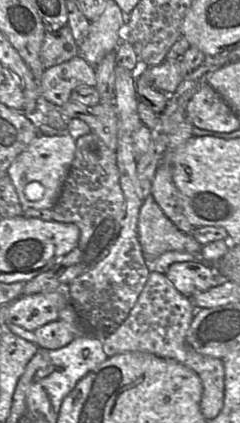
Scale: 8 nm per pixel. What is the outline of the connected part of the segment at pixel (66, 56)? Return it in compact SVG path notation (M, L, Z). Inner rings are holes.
M68 25L53 32L46 32L40 50L44 69L61 64L79 54L78 46Z

